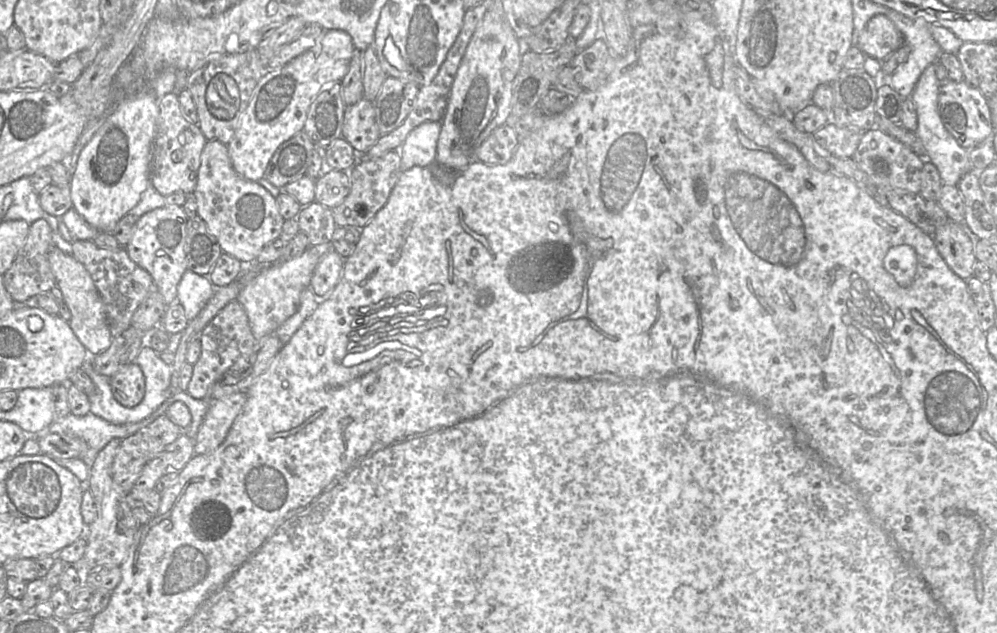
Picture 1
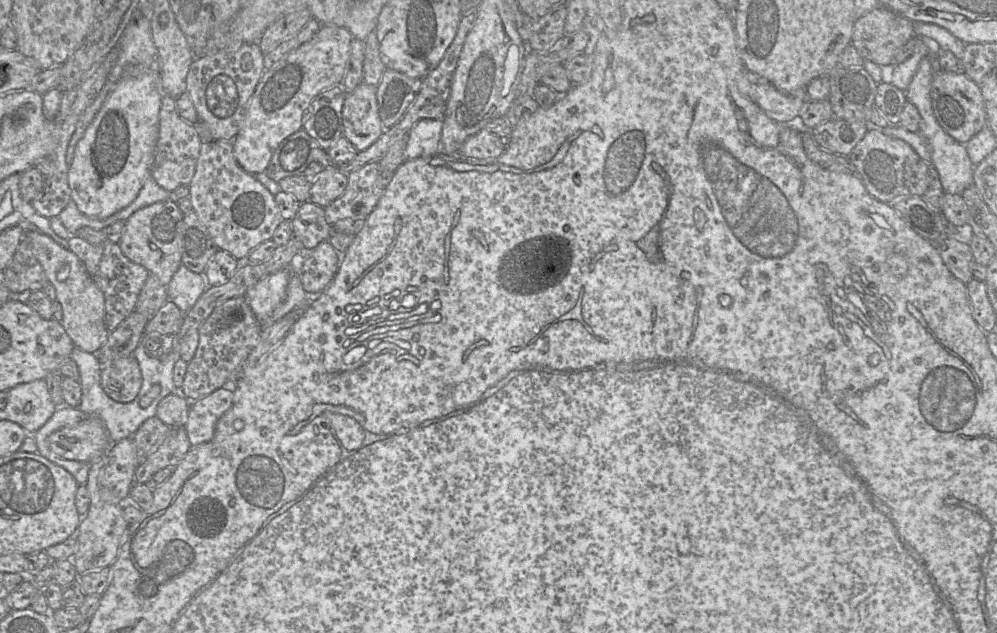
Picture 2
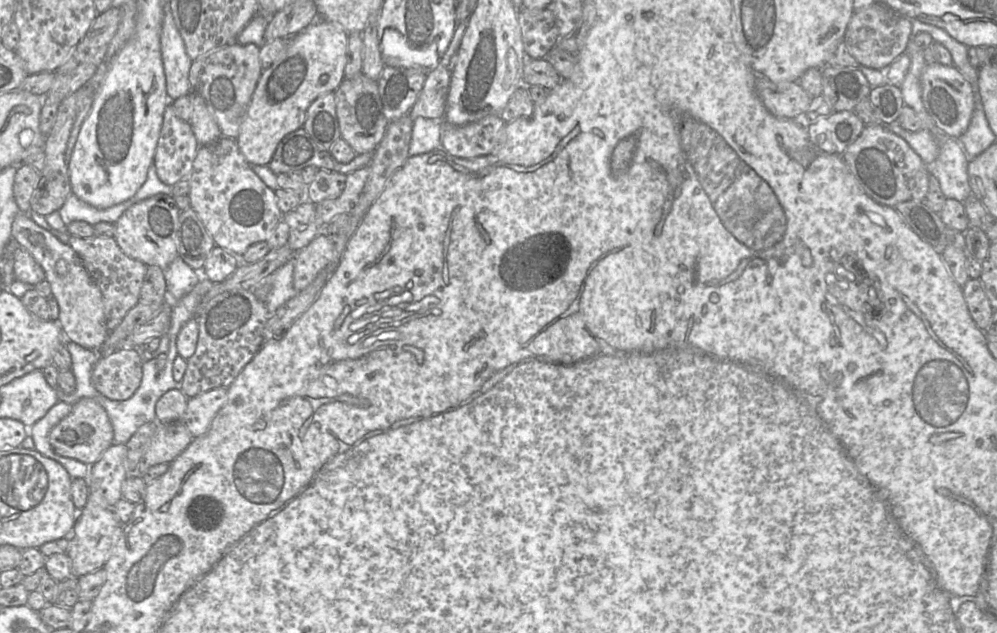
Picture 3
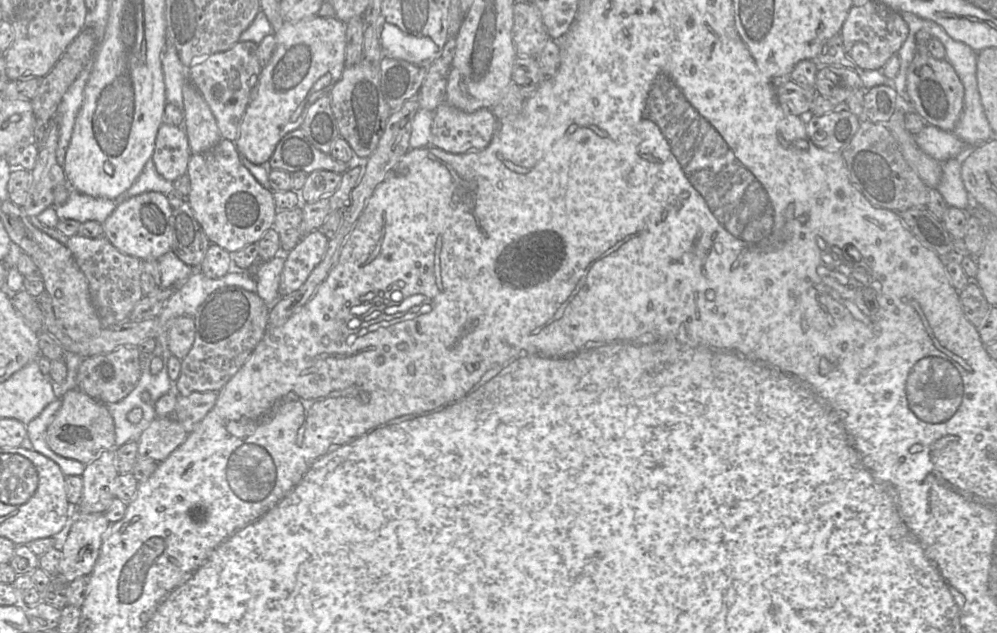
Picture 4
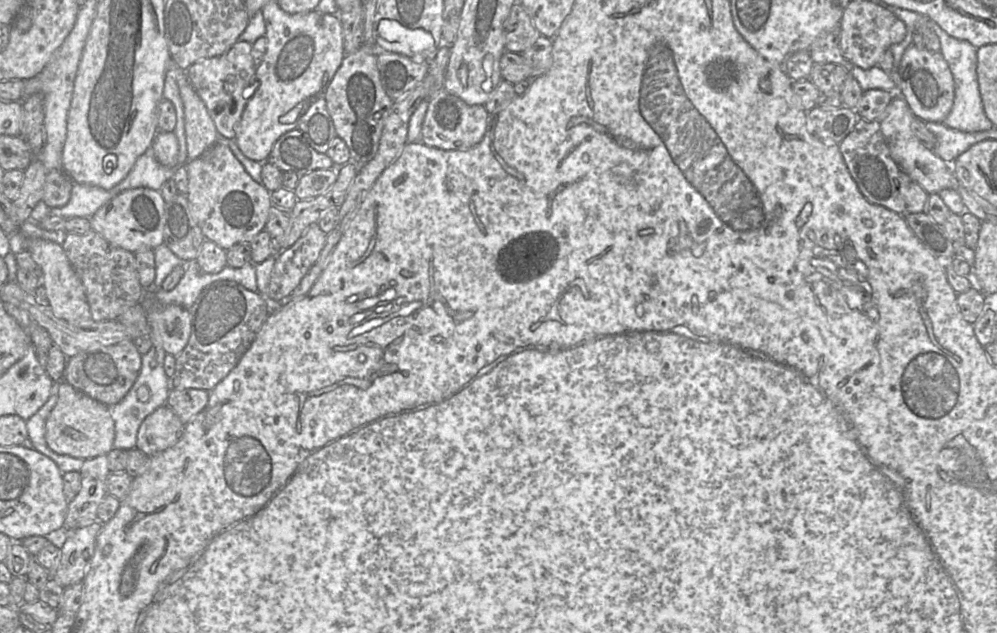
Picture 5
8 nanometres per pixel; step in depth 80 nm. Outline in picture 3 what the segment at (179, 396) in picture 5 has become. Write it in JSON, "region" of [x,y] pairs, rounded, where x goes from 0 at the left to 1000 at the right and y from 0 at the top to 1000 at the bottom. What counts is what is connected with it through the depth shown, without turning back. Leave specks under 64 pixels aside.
{"region":[[[215,613],[190,629],[183,667],[194,692],[205,687],[228,632],[228,613]]]}

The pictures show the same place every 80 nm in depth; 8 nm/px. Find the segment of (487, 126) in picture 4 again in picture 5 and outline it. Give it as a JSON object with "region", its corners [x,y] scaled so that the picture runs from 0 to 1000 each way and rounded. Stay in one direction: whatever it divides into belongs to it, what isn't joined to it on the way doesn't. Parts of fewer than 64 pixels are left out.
{"region":[[[446,139],[431,150],[429,160],[422,224],[444,237],[466,237],[483,223],[491,194],[491,180],[484,166],[470,166]]]}

